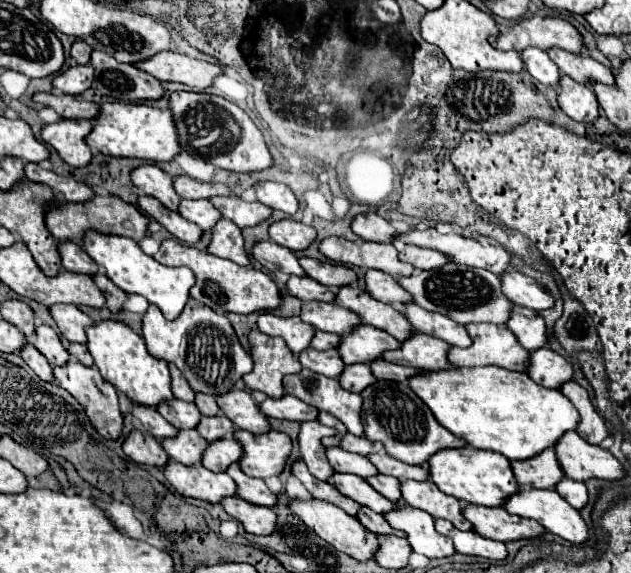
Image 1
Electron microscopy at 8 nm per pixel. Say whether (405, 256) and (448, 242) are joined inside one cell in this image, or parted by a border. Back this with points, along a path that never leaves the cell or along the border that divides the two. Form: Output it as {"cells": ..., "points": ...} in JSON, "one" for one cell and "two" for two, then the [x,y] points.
{"cells":"two","points":[[407,244],[416,245],[419,247],[426,247],[429,249],[436,249],[437,251],[441,251],[441,253],[448,255],[451,261]]}

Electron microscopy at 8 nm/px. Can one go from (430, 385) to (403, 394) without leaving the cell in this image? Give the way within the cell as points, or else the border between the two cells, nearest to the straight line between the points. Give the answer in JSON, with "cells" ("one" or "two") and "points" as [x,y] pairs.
{"cells":"two","points":[[407,381],[411,389],[431,409],[435,419],[451,431],[453,435],[458,435],[461,439],[464,439],[468,446]]}

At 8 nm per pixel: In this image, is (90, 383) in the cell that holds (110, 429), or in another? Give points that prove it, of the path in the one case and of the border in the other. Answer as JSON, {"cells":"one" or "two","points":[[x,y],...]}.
{"cells":"one","points":[[101,401]]}

